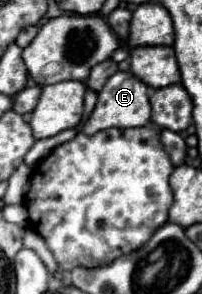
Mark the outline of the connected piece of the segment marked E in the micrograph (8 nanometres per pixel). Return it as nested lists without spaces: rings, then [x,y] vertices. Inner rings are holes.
[[[118,71],[116,75],[112,75],[104,89],[98,93],[98,103],[92,111],[92,115],[88,117],[88,121],[82,123],[80,131],[86,133],[86,135],[94,135],[102,129],[110,129],[110,127],[118,127],[118,129],[124,129],[124,127],[142,127],[150,121],[150,101],[148,101],[148,95],[146,95],[146,85],[134,77],[132,73],[124,73],[124,71]]]

